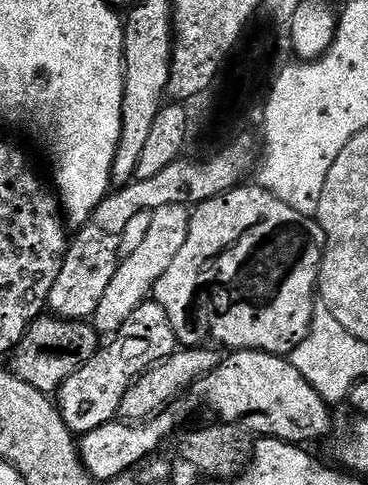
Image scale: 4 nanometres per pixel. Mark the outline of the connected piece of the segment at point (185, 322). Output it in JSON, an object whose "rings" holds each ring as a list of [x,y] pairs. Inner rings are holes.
{"rings":[[[258,184],[246,185],[194,206],[189,239],[185,239],[185,247],[173,259],[169,271],[155,284],[153,300],[165,307],[180,346],[198,346],[200,329],[227,351],[252,349],[289,355],[311,330],[327,236],[314,216],[295,211]],[[195,300],[199,300],[199,318],[191,321]]]}

